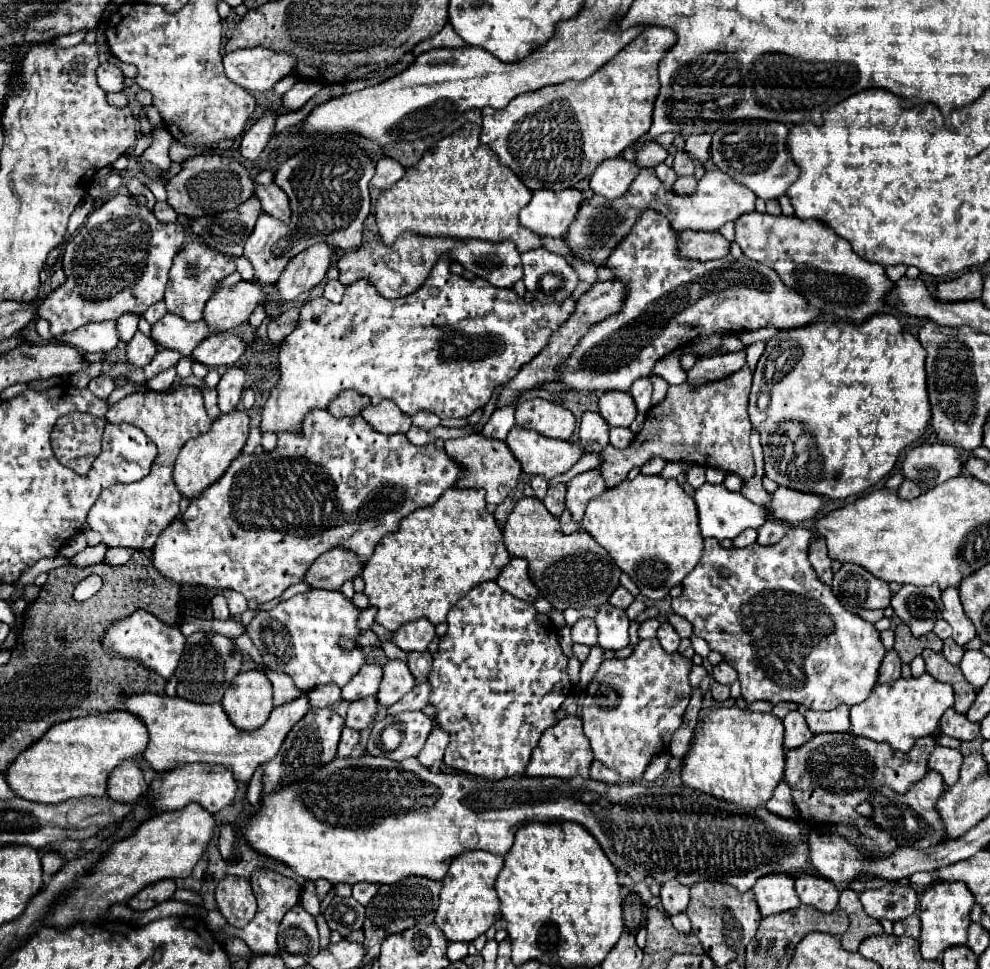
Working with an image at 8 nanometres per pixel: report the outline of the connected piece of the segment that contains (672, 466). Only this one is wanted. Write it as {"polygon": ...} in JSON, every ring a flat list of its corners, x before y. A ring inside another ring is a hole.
{"polygon":[[667,462,660,475,662,475,662,477,668,477,668,479,676,479,680,473,687,473,690,467,692,467,692,465,687,463]]}

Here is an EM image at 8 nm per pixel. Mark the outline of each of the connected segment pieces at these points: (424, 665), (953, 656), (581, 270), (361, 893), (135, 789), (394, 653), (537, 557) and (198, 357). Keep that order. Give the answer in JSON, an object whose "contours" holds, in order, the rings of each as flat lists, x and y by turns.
{"contours":[[[428,651,408,653,408,667,410,667,410,671,412,671,412,675,416,677,418,683,424,683,428,679,430,665,432,665,432,655]],[[946,639,942,653,944,653,944,657,946,657,952,665,958,665,960,659,962,659,962,655,964,655,964,649,962,649,960,645,956,645,954,639]],[[570,259,570,265,572,265,574,271,578,273,578,279,580,279,580,281,586,281,586,283,590,283,590,285,594,285,594,283,598,281,598,269,596,269,594,265,582,263,582,261,574,261,574,259]],[[358,883,352,887,352,897,360,903,360,905,366,905,374,895,376,895,378,887,372,885,372,883]],[[122,761,108,777,108,797,118,803,136,803,136,797,140,797,146,787,140,765,132,761]],[[389,640,383,641,381,646,385,655,389,659,401,659,404,661,406,660,407,658,406,652,402,651,399,647,394,645,394,643,392,643,391,641]],[[524,497,516,501,508,521,502,529,504,545,512,557,522,557,528,561,528,573,538,591,552,603,552,607,564,611,568,607,600,607,604,605,614,589,620,585,622,571,610,559,608,551,604,551,592,535,586,531,576,531,564,535,560,531,560,523,544,503,536,497]],[[224,333,202,341,190,353,190,359,196,363,204,363,208,367,222,367,222,365,234,365,244,351,246,351,246,345,238,335]]]}

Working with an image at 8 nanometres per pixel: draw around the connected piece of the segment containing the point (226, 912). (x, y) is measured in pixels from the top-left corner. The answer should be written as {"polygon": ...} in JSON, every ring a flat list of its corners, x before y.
{"polygon":[[226,875,216,885,218,911,224,915,228,925,244,927,256,915,256,899,248,881]]}

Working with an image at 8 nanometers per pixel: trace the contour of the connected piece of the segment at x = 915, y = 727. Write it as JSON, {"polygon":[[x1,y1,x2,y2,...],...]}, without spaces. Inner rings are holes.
{"polygon":[[928,673,908,679,900,677,898,681,876,685,864,703,850,709,850,733,854,733,856,737,868,737,872,741,884,741,892,749,906,753,908,749,912,749,916,739,934,735,938,731,940,717,946,709,952,707,952,701,952,687,936,681]]}

